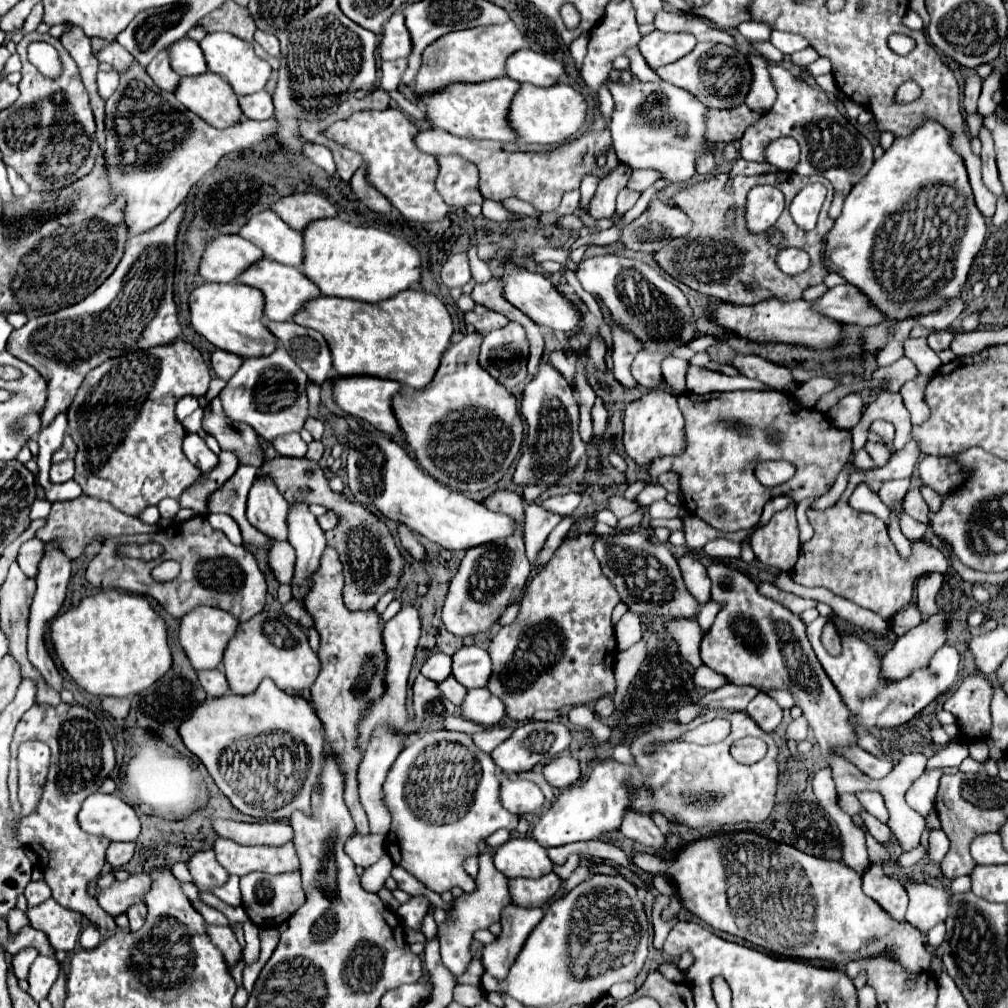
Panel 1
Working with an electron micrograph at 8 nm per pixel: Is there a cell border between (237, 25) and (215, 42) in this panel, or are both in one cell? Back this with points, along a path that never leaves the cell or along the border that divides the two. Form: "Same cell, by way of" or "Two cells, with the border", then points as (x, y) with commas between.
Two cells, with the border (207, 32), (227, 32), (239, 39), (244, 39), (251, 43), (254, 47), (254, 52), (260, 58), (263, 58)

